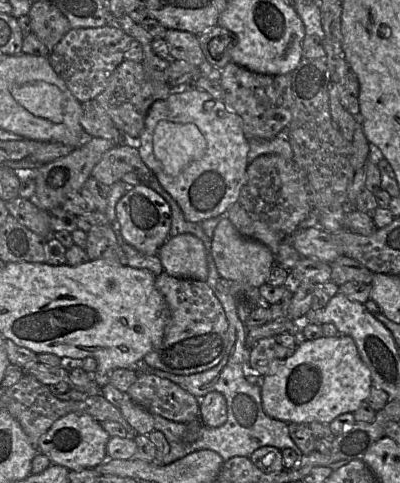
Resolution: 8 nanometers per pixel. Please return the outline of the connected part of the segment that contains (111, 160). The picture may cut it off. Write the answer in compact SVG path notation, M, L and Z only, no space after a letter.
M128 143L117 145L108 150L93 168L91 177L112 186L129 172L139 174L153 173L140 157L137 148Z

